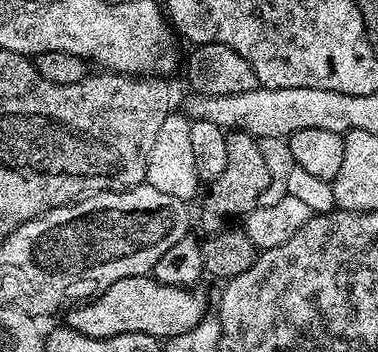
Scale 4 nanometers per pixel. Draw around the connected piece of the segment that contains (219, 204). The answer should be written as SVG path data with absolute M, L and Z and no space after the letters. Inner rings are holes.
M230 131L226 134L228 143L228 167L220 171L217 179L209 182L210 189L201 198L202 201L202 225L207 234L221 233L223 229L241 222L254 209L258 208L260 195L268 187L270 176L268 175L268 163L264 163L264 155L260 155L258 146L259 138L251 133Z

